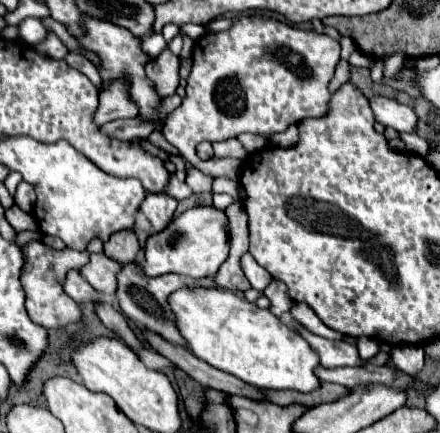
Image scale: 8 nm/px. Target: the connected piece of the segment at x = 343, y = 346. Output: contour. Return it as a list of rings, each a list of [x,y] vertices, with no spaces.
[[[294,322],[294,328],[308,340],[308,344],[320,354],[320,364],[324,368],[340,368],[340,366],[364,366],[364,364],[376,364],[376,366],[384,366],[386,360],[390,358],[386,352],[376,354],[370,360],[362,360],[356,346],[348,344],[348,342],[334,342],[322,336],[316,336],[312,332],[308,332],[306,328],[302,328],[298,322]]]

